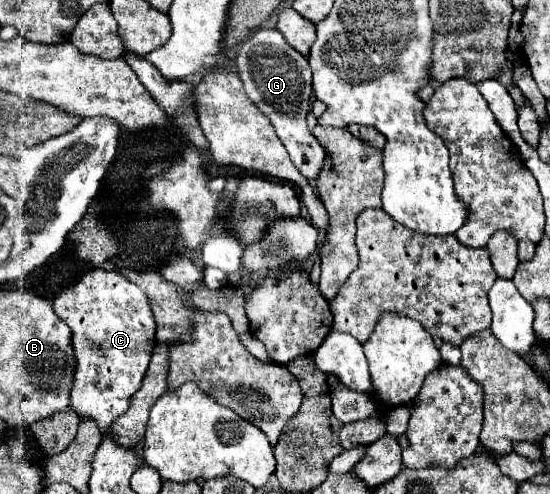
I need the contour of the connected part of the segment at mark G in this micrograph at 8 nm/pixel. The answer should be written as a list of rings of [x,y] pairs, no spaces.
[[[256,28],[252,36],[240,46],[234,64],[238,68],[238,76],[244,84],[248,98],[260,108],[260,112],[274,126],[276,136],[286,146],[292,162],[300,170],[304,178],[316,180],[320,166],[324,162],[324,150],[312,136],[306,124],[306,116],[312,110],[310,94],[312,94],[312,70],[308,60],[300,56],[276,28]]]

